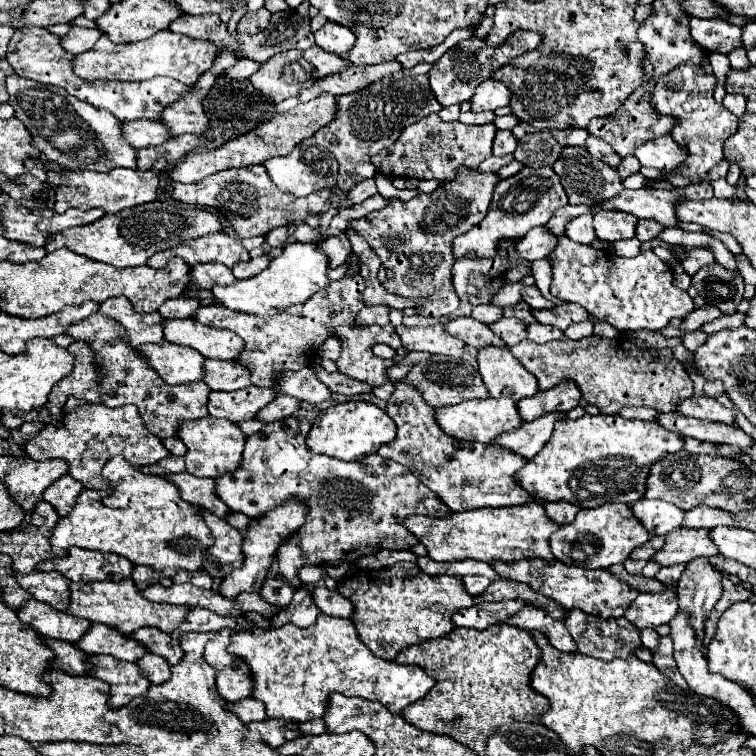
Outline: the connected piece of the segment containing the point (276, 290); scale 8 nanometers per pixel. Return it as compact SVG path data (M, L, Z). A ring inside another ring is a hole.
M289 242L283 248L283 252L277 258L273 258L269 268L265 268L261 274L257 274L249 280L235 280L231 286L215 286L215 288L211 288L211 292L223 306L227 306L231 310L239 310L239 312L247 312L247 314L255 314L255 312L263 314L267 310L283 310L283 308L289 308L293 304L303 304L315 292L325 290L331 284L327 272L329 272L329 256L323 250L319 250L317 244L313 244L313 242L307 242L307 244L305 242Z

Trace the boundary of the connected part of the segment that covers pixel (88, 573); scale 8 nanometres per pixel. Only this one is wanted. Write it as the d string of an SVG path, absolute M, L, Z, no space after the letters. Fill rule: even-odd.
M69 548L69 556L49 558L41 562L37 568L57 570L63 576L67 576L71 582L93 582L93 580L119 582L133 574L135 564L123 556L109 552Z

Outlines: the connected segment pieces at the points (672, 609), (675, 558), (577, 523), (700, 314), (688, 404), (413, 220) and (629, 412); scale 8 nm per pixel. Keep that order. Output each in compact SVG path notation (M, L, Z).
M663 590L657 594L651 592L639 594L627 608L625 616L633 624L637 624L637 628L643 630L643 628L657 628L661 624L669 624L677 612L679 612L677 592Z
M677 528L665 536L665 546L655 554L661 566L671 566L679 562L689 562L695 558L717 556L719 548L711 540L711 530L707 528Z
M607 502L599 508L581 510L579 516L571 522L561 526L551 536L551 550L557 560L581 566L581 568L609 568L613 564L623 564L633 548L645 544L649 540L647 528L635 518L631 506Z
M705 304L705 306L693 310L693 312L683 320L681 328L683 328L683 332L693 332L693 330L699 330L701 324L713 322L713 320L717 320L717 318L721 318L721 316L723 316L723 312L721 312L719 308L715 308L713 304Z
M691 396L691 398L683 400L683 404L679 404L677 412L699 418L699 420L711 420L711 422L721 422L721 424L729 424L729 426L737 424L735 410L727 410L725 406L719 406L717 400L707 398L707 396L703 396L703 398Z
M459 168L455 180L441 184L431 194L417 194L407 202L393 200L385 208L353 220L349 226L369 242L381 258L383 268L395 272L393 280L387 280L383 286L389 292L411 300L423 298L423 304L415 304L415 310L421 316L439 318L453 314L459 306L451 276L451 266L455 262L453 240L483 220L499 180L501 178L495 172Z
M623 408L623 412L619 412L619 416L627 416L627 418L643 418L643 420L651 420L655 422L659 418L659 410L655 408Z

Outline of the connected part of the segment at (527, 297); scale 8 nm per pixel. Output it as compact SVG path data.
M525 286L525 290L523 290L523 300L525 300L531 308L537 308L537 310L541 310L541 308L549 310L549 308L555 306L551 300L543 298L541 292L539 292L539 288L535 288L535 286Z

